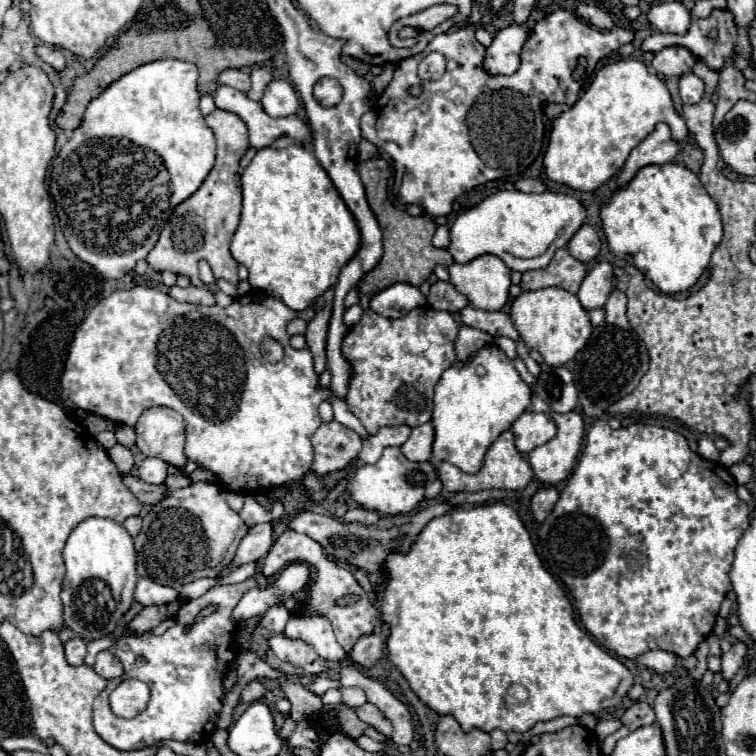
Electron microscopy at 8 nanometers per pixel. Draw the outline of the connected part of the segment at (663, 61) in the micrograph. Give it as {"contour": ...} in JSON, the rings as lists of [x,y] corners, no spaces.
{"contour":[[[671,46],[671,48],[663,48],[661,52],[657,52],[651,66],[655,68],[657,74],[681,76],[685,72],[691,72],[695,62],[697,58],[693,58],[693,54],[687,48]]]}

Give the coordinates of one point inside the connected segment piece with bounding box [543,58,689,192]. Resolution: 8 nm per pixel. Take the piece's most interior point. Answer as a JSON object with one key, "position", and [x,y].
{"position":[588,144]}

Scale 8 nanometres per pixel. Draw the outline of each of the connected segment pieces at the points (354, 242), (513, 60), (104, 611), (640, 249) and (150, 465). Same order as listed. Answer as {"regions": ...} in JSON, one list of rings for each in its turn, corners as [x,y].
{"regions":[[[[299,144],[287,148],[261,148],[243,170],[240,178],[242,209],[239,228],[231,240],[231,256],[249,270],[249,284],[267,296],[283,300],[293,310],[305,310],[313,298],[335,286],[345,262],[353,258],[359,246],[357,222],[337,194],[327,172],[317,158]]],[[[511,24],[503,28],[495,38],[493,44],[487,48],[485,68],[491,74],[513,74],[521,64],[521,48],[527,42],[531,30],[525,24]]],[[[87,518],[69,534],[63,560],[67,568],[61,590],[65,628],[73,630],[83,640],[97,640],[113,634],[133,604],[137,582],[133,538],[113,520]]],[[[667,162],[661,166],[649,164],[639,168],[639,172],[629,180],[629,184],[615,190],[609,202],[603,204],[601,222],[609,242],[609,250],[639,268],[643,276],[647,276],[665,294],[675,294],[691,288],[709,266],[711,254],[723,236],[717,204],[701,186],[697,174],[675,162]]],[[[145,458],[137,466],[139,478],[149,484],[163,484],[167,478],[167,464],[161,458]]]]}

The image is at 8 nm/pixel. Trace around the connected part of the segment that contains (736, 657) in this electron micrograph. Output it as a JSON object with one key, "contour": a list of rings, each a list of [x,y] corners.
{"contour":[[[735,642],[735,644],[733,644],[733,648],[721,656],[721,662],[723,662],[721,674],[723,674],[723,678],[731,680],[731,678],[735,676],[735,672],[743,666],[745,652],[747,652],[745,642]]]}

